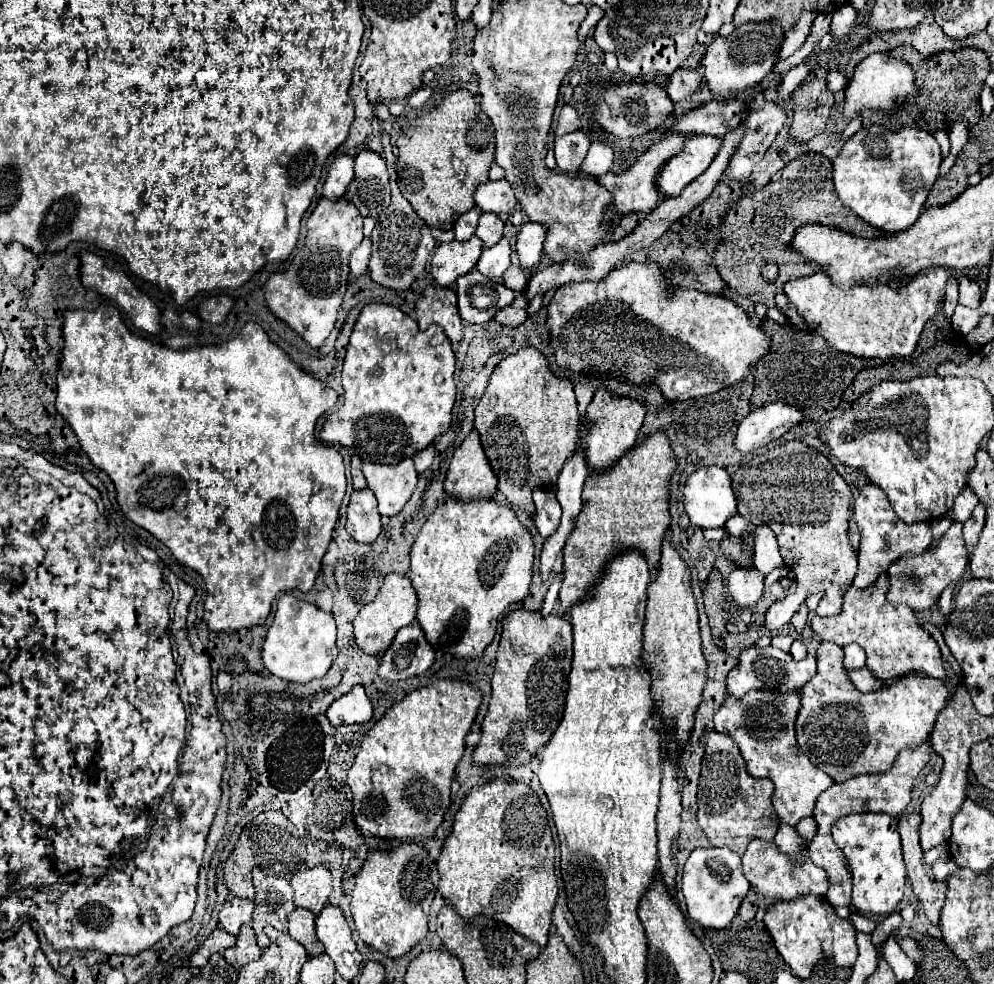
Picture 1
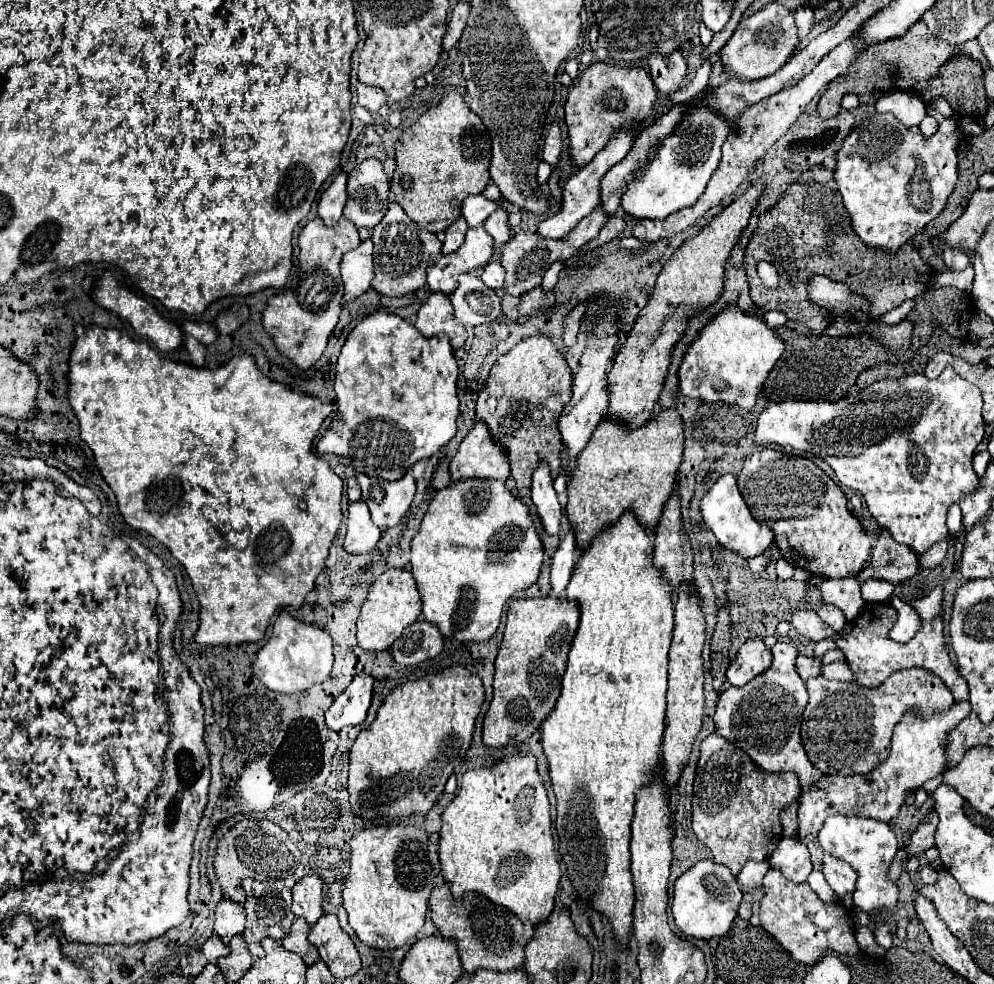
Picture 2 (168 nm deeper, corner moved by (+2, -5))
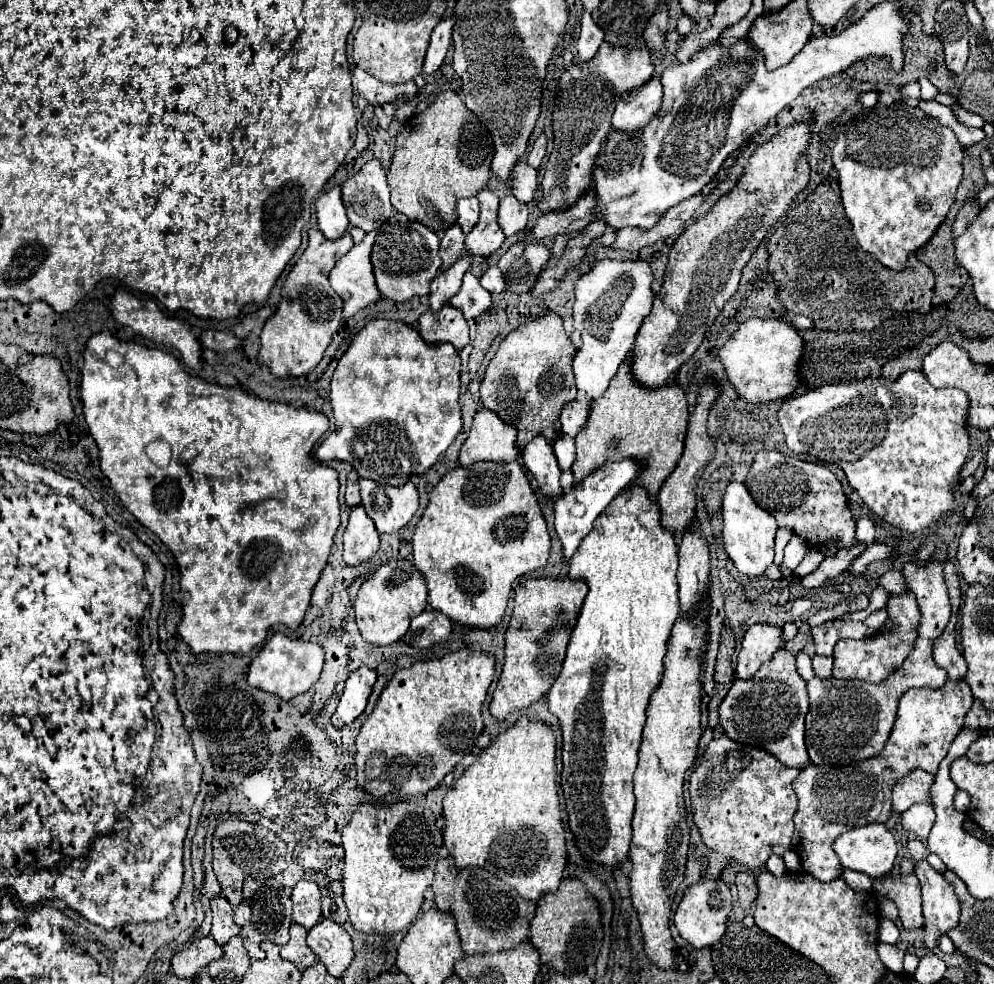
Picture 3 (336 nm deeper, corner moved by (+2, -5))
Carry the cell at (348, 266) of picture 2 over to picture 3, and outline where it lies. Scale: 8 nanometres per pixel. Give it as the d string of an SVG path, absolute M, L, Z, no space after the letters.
M366 233L366 237L354 245L330 273L330 285L344 301L344 319L380 299L370 263L374 237L376 233Z

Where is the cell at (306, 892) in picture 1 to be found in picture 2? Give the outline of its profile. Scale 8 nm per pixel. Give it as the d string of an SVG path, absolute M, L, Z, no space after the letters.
M308 875L292 887L292 913L314 925L322 917L322 881L318 875Z

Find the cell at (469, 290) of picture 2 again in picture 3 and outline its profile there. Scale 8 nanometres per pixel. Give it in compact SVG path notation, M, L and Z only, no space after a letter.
M466 271L462 289L450 301L450 305L460 309L466 319L474 319L492 307L492 293L486 293L486 289L482 289L482 285L478 285L478 277L472 275L470 271Z

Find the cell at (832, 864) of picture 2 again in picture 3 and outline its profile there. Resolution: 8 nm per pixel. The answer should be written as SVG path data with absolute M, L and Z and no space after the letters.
M842 869L840 877L846 881L846 885L850 889L856 889L856 893L868 893L868 891L872 891L872 879L866 877L864 873L856 873L852 869Z

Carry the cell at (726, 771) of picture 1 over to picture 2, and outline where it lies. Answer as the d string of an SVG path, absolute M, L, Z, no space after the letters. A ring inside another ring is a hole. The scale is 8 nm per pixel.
M718 733L700 743L700 759L694 779L692 829L712 851L714 861L738 875L746 861L768 859L782 839L780 813L798 799L796 773L768 773L754 765L748 753L736 749ZM738 751L738 753L736 753Z

